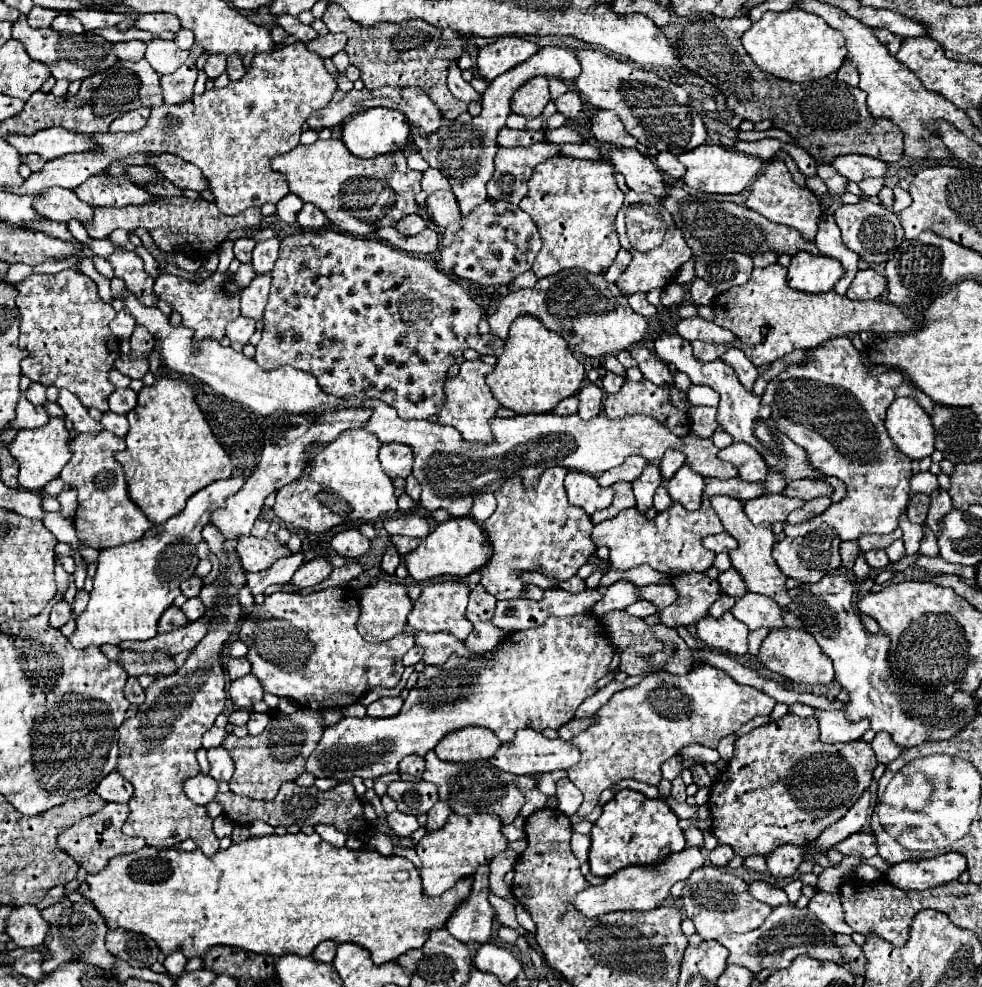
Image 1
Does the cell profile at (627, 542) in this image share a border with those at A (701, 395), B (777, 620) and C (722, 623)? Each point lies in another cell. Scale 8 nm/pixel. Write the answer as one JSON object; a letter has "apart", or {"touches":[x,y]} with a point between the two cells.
{"A":"apart","B":"apart","C":"apart"}

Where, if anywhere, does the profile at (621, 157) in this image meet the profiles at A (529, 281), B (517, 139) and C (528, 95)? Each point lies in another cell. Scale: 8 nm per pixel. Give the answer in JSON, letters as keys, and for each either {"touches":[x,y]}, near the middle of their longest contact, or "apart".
{"A":"apart","B":"apart","C":"apart"}

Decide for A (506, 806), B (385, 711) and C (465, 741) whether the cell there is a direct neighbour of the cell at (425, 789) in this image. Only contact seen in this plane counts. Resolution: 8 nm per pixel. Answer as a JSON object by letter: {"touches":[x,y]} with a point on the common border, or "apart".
{"A":{"touches":[434,785]},"B":"apart","C":"apart"}

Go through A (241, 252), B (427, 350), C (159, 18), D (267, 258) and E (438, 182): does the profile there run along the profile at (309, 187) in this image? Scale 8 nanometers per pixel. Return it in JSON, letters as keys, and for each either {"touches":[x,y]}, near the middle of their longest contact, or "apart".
{"A":"apart","B":{"touches":[351,234]},"C":"apart","D":"apart","E":{"touches":[420,181]}}

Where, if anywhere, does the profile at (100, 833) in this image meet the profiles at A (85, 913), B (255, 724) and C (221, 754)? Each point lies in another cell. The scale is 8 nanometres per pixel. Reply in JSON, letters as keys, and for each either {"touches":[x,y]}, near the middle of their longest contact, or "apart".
{"A":"apart","B":"apart","C":"apart"}

